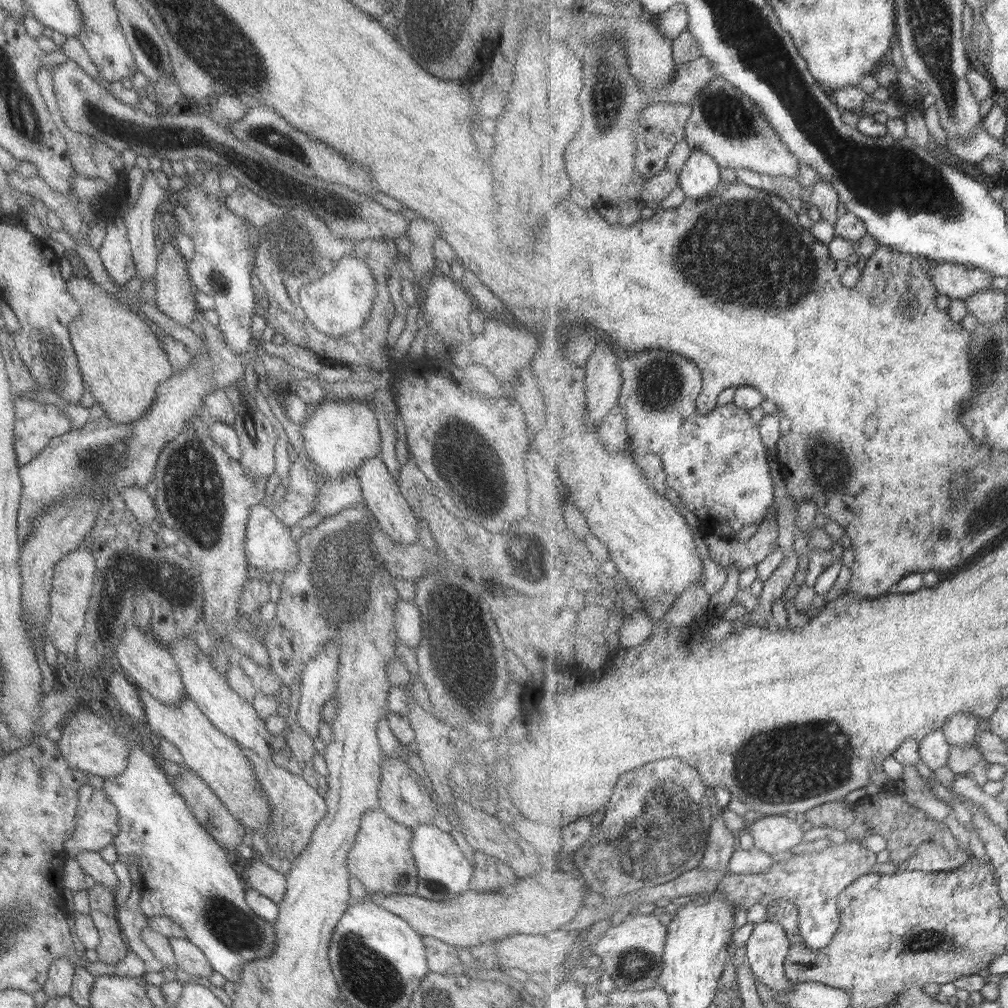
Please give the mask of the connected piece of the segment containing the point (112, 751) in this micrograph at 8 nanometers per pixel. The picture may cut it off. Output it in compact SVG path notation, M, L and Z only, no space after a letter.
M80 705L78 710L72 712L62 723L59 731L61 734L55 743L56 750L71 769L93 774L99 778L111 778L127 766L131 744L125 738L121 738L111 725L107 725L101 718L91 713L91 710L84 709Z

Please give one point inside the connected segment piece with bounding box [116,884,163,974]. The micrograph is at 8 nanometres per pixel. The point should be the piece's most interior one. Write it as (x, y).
(131, 920)

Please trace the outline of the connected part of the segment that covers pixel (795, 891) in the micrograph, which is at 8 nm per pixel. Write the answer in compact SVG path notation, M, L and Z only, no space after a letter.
M855 833L840 845L830 843L818 853L801 853L784 862L775 862L773 868L763 874L731 873L719 881L718 891L736 902L739 909L749 910L755 904L769 905L781 899L794 902L799 907L799 939L813 950L829 946L841 924L838 896L859 878L871 874L877 853L863 845Z

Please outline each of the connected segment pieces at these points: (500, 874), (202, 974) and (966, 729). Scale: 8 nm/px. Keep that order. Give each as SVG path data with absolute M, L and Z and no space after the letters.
M473 851L471 856L473 856L473 876L469 882L471 892L499 890L505 884L515 882L513 872L507 866L503 866L503 862L477 851Z
M171 937L168 941L176 967L192 978L199 978L201 982L205 982L212 973L212 968L206 961L201 949L192 945L185 938Z
M956 714L943 726L942 732L947 742L953 747L965 747L975 745L975 739L979 730L983 730L984 722L970 714Z

